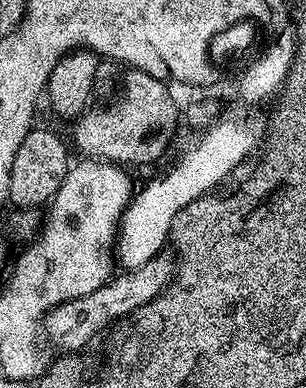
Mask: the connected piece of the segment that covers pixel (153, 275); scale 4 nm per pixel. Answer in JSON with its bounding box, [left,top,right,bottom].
[45,250,177,354]

